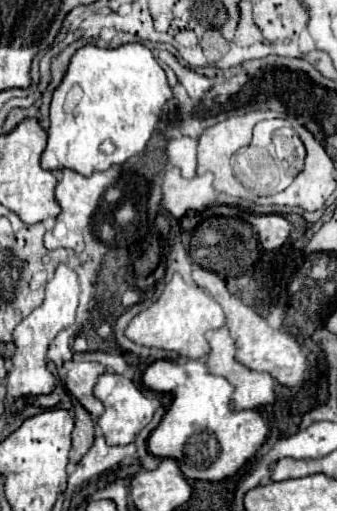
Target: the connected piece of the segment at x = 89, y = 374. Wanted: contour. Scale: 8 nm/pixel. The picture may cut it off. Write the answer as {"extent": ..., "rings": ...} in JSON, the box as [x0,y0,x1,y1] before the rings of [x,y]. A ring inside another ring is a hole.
{"extent":[64,361,106,417],"rings":[[[66,361],[64,369],[66,369],[66,379],[64,379],[66,389],[84,405],[84,409],[92,417],[100,417],[104,411],[104,405],[92,395],[92,389],[96,385],[98,375],[106,371],[106,367],[102,367],[100,363]]]}

